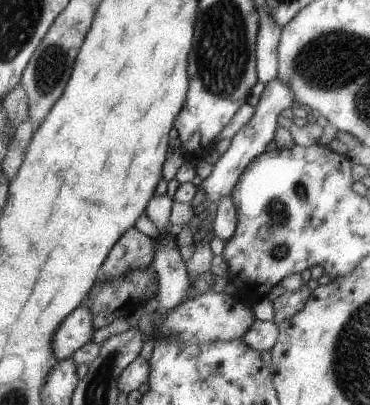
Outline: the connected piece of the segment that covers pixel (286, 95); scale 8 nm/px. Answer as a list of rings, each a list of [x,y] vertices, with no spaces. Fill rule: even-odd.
[[[274,76],[272,80],[269,80],[264,84],[258,104],[254,107],[252,118],[250,118],[250,120],[248,120],[248,122],[246,122],[246,124],[232,136],[227,150],[220,155],[216,163],[213,165],[210,174],[202,179],[199,186],[197,186],[197,190],[201,189],[204,195],[200,207],[206,209],[206,206],[210,203],[216,205],[222,196],[228,196],[231,193],[231,190],[234,188],[240,174],[242,174],[244,167],[257,154],[264,151],[266,144],[274,138],[278,114],[282,112],[282,109],[290,107],[292,104],[294,104],[294,94],[292,94],[292,90],[288,88],[288,84],[284,84],[284,82],[278,80],[278,76]]]

